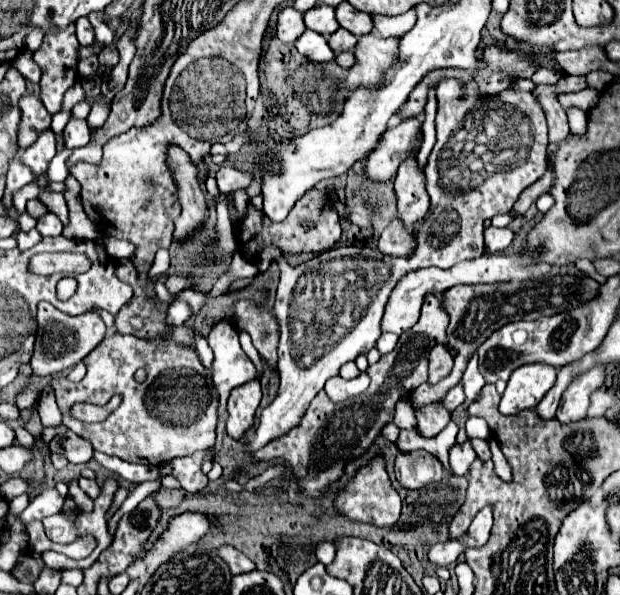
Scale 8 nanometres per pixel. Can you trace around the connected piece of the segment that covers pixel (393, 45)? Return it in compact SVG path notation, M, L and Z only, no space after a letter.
M375 32L359 36L359 42L353 48L355 66L349 68L345 82L345 100L361 86L369 90L379 88L381 74L387 72L385 68L391 68L393 60L397 60L399 40L401 38L381 38Z

